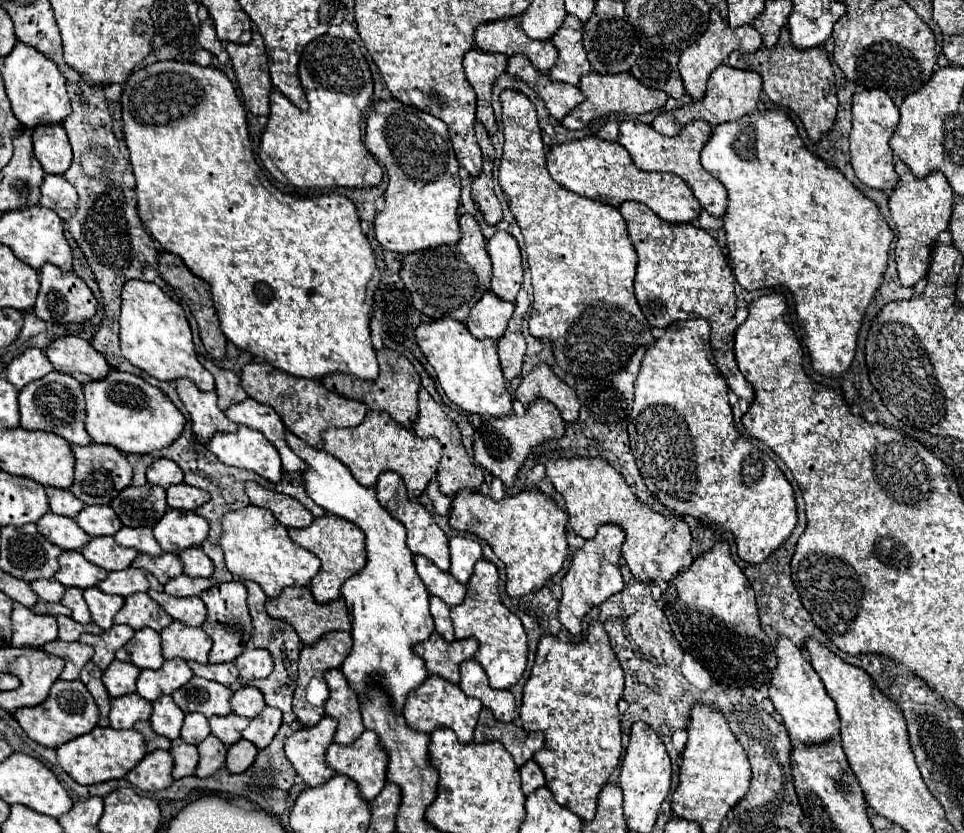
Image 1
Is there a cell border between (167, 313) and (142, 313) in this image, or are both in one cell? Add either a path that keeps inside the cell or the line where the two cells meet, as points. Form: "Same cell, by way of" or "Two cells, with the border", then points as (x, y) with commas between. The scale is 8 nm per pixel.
Same cell, by way of (153, 308)

